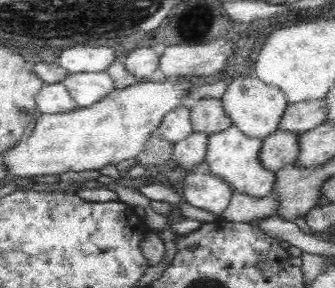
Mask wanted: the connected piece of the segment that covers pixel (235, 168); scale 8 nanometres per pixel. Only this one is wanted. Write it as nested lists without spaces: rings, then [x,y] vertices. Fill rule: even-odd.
[[[236,125],[231,126],[228,130],[211,134],[205,162],[209,165],[211,174],[227,181],[235,191],[265,197],[275,190],[278,176],[277,171],[265,168],[261,161],[261,150],[264,146],[265,139],[252,138]]]

